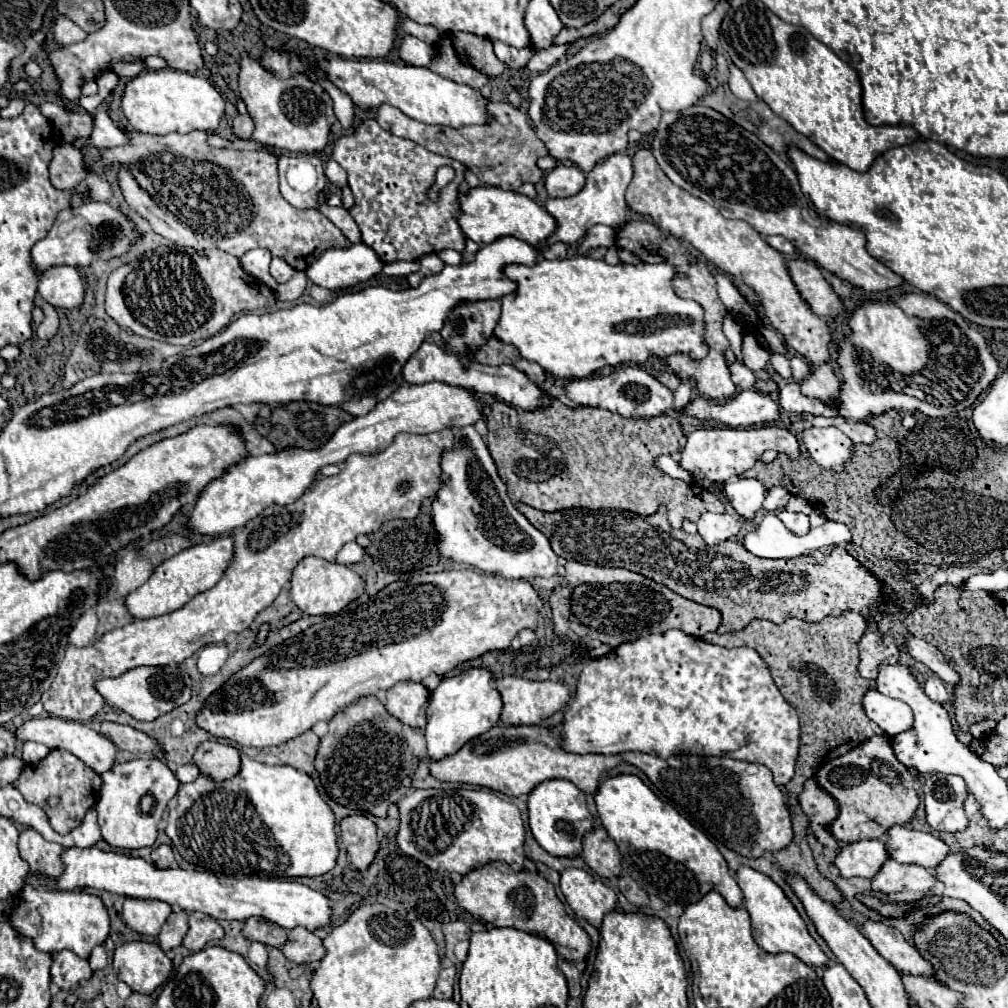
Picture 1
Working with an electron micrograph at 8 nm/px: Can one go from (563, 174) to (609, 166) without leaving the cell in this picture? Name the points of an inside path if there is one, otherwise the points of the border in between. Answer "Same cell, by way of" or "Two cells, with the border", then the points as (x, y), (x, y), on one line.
Two cells, with the border (549, 198), (566, 198), (571, 197), (572, 195), (576, 195), (576, 193), (579, 193), (582, 190), (582, 187), (584, 187), (585, 185), (585, 174)

